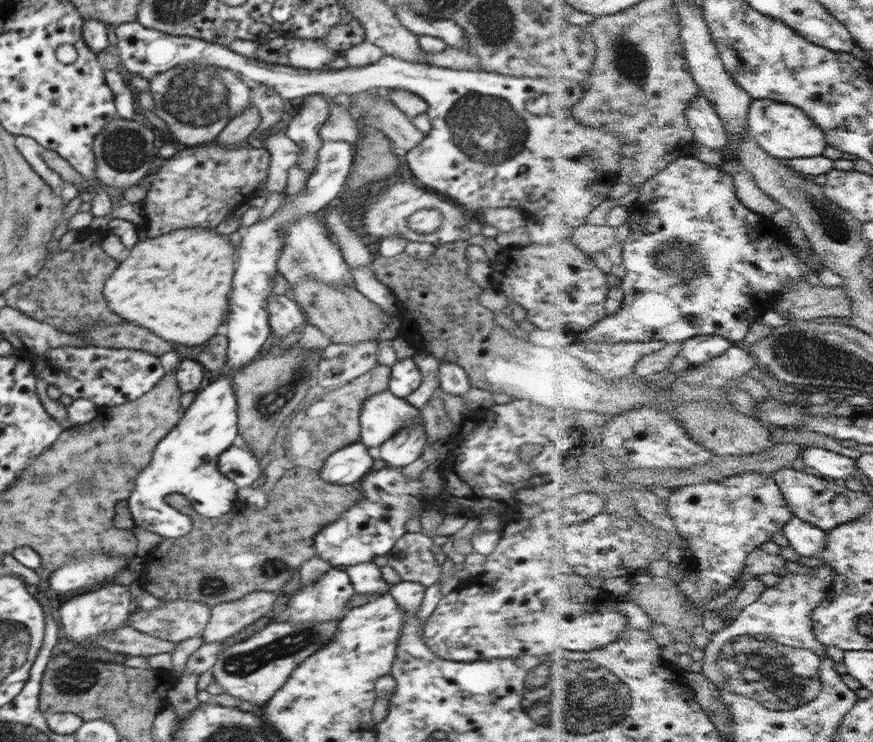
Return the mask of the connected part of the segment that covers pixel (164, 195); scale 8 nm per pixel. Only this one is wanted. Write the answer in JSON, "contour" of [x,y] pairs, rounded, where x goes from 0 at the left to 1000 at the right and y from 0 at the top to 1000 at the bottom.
{"contour":[[[238,194],[213,199],[187,216],[163,272],[171,321],[213,306],[245,309],[269,279],[290,265],[293,251],[308,236],[309,212],[300,199],[261,202]]]}

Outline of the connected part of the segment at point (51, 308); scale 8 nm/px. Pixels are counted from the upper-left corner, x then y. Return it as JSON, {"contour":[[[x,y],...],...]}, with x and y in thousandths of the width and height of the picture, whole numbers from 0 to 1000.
{"contour":[[[103,307],[94,313],[77,336],[69,336],[68,323],[56,326],[54,332],[55,345],[50,345],[50,358],[41,372],[27,377],[26,381],[16,383],[9,392],[3,394],[10,414],[22,416],[45,433],[63,439],[71,447],[90,447],[97,439],[104,437],[135,437],[142,434],[135,423],[131,423],[118,399],[118,387],[125,372],[135,361],[134,350],[131,350],[116,333],[119,311]]]}

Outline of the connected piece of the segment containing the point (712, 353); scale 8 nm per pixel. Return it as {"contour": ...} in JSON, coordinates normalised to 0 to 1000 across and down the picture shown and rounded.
{"contour":[[[802,451],[785,460],[780,477],[792,492],[801,495],[827,480],[843,464],[827,451]]]}

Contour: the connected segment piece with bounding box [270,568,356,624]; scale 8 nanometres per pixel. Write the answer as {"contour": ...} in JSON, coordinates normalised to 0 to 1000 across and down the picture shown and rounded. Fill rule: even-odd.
{"contour":[[[380,765],[373,774],[370,774],[364,784],[353,788],[348,792],[341,791],[334,807],[330,810],[330,817],[321,826],[312,826],[309,833],[314,841],[348,841],[348,838],[389,838],[395,833],[395,827],[403,822],[399,818],[399,811],[408,801],[399,774],[394,768]]]}

